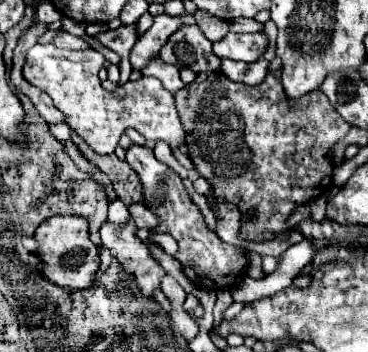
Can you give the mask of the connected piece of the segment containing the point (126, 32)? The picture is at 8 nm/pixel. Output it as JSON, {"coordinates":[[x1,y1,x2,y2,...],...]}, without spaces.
{"coordinates":[[122,25,114,31,106,31,100,33,98,37,94,37,96,41,100,41,104,47,112,49,114,53,120,55,122,64,119,64,120,80,118,85,123,85,129,81,132,66,129,61,130,49,134,47,136,39,138,39,138,29,134,25]]}

